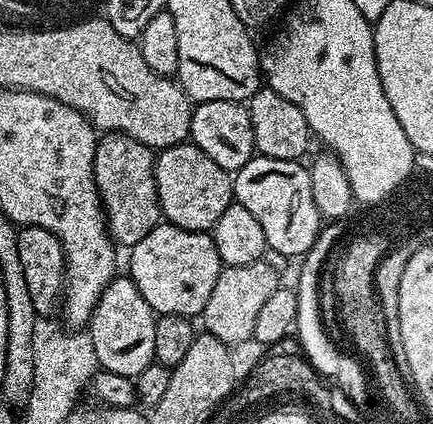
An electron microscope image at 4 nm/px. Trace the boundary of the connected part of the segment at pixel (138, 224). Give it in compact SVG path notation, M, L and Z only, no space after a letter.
M109 132L98 137L95 145L93 174L97 182L103 213L107 216L107 231L116 245L131 249L149 230L161 223L157 182L155 181L156 153L137 138L123 132Z

